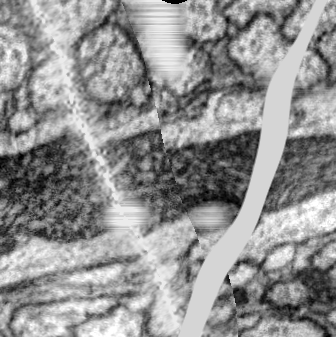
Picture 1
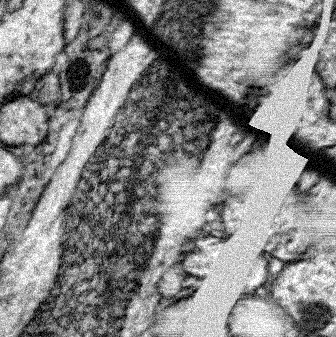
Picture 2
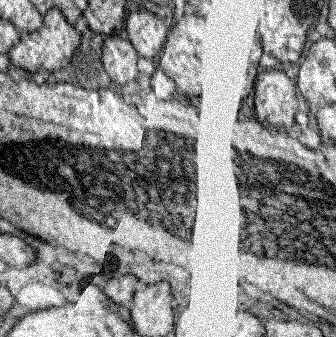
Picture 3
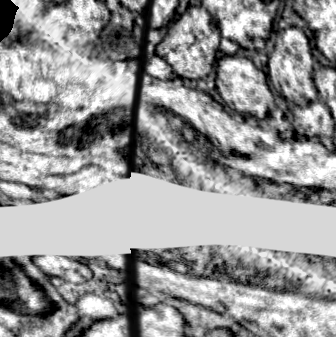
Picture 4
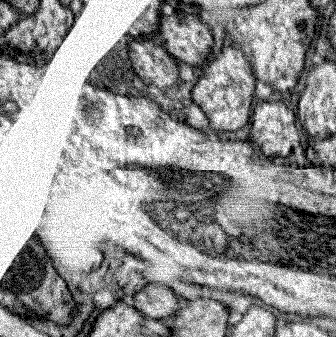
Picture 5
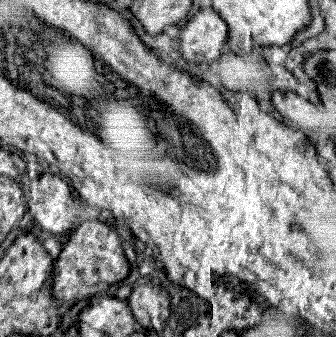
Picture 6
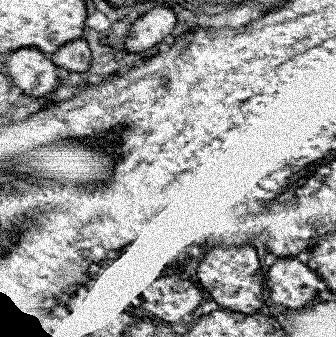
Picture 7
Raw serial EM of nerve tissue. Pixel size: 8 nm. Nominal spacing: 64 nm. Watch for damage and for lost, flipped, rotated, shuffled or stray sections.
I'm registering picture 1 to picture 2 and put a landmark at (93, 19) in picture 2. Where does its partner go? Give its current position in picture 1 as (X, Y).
(285, 291)

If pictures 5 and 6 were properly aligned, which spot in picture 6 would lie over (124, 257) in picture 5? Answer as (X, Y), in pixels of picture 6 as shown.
(258, 90)

